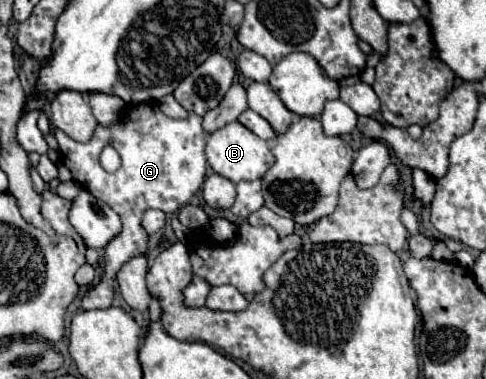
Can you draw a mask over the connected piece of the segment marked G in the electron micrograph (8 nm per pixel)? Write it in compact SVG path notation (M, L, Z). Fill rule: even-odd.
M142 103L126 111L124 121L112 127L96 127L94 137L88 143L78 143L66 133L56 129L56 139L60 145L60 161L70 169L72 179L80 183L90 195L102 199L110 205L122 219L122 231L106 245L106 267L102 281L92 287L82 299L82 311L86 309L108 309L114 295L114 279L118 269L132 257L144 255L148 245L148 235L140 225L140 217L146 209L160 209L164 213L174 213L182 203L186 205L190 197L202 187L206 177L206 133L202 129L202 117L190 113L188 119L170 119L154 103ZM112 143L118 151L122 165L118 171L108 173L100 165L100 153L104 145Z

